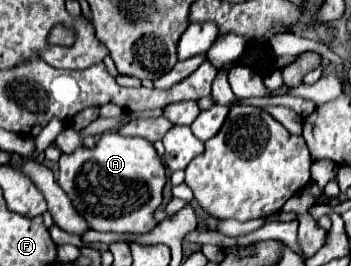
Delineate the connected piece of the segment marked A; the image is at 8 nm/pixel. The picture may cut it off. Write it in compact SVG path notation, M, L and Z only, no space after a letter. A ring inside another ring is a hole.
M108 131L92 149L80 147L74 153L62 155L58 165L60 187L92 229L146 233L156 225L154 211L162 203L166 167L150 141L142 137L122 137Z

